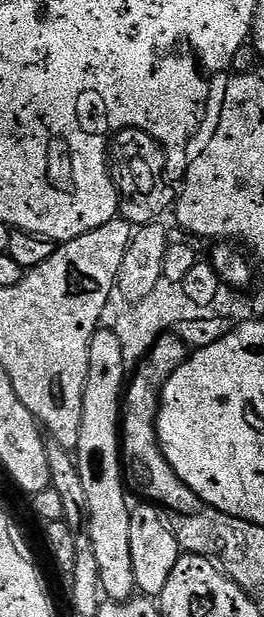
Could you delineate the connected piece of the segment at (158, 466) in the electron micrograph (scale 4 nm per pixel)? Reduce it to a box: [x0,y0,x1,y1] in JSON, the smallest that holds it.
[121,390,201,516]

